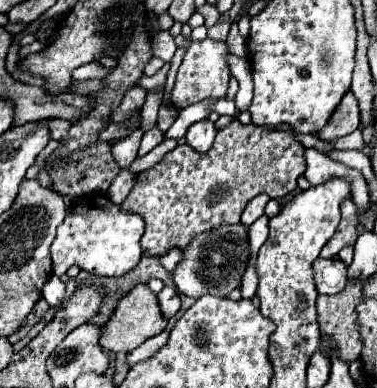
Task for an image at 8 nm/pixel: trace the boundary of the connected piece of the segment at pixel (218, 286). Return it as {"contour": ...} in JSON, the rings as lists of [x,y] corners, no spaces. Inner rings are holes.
{"contour":[[[220,224],[212,230],[198,234],[182,252],[182,260],[172,272],[176,288],[192,298],[200,298],[210,292],[218,298],[228,298],[232,290],[242,286],[242,276],[246,272],[250,258],[248,230],[244,224]]]}

